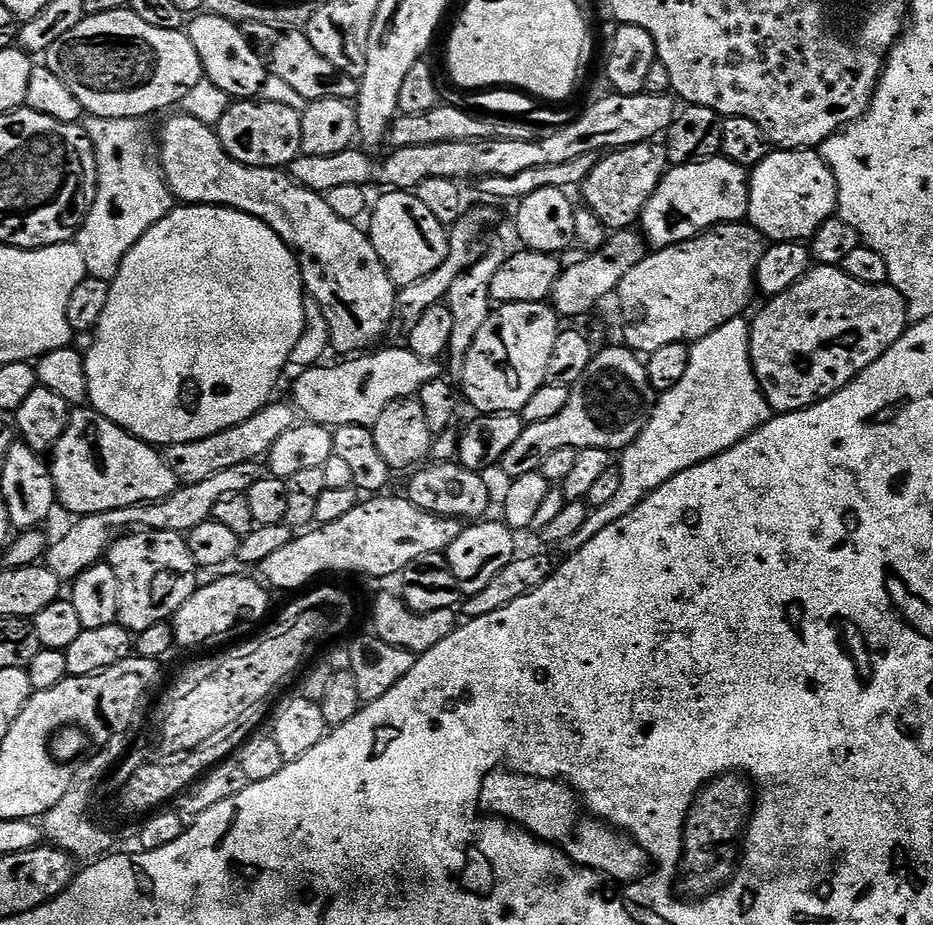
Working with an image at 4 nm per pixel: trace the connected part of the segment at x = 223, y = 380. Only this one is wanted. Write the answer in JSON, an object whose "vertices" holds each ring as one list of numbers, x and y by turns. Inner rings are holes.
{"vertices":[[210,204,173,207,168,216,158,221,134,245,130,254,126,254,110,285,106,308,102,311,101,320,97,322,92,336,96,337,93,338,92,345,86,348,84,357,88,382,87,403,122,430,153,446,185,444,210,438,210,434,230,430,230,426,238,426,238,422,246,422,254,414,258,414,258,410,262,410,273,399,272,391,275,390,284,367,289,367,294,346,298,346,298,338,302,338,306,289,296,253,264,221,233,208]]}

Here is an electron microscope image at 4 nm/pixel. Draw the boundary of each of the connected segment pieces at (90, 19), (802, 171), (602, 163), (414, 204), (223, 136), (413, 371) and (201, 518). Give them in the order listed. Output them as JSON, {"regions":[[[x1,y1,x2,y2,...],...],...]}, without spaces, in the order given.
{"regions":[[[129,7,110,10,110,14,85,16,82,22,78,22,78,26,74,26,74,30,70,30,70,34,62,34,62,38,58,38,58,42,54,42,54,46,50,46,50,50,46,53,46,67,54,74,58,74,58,78,62,78,62,82,66,82,66,86,70,86,70,94,74,94,74,98,78,98,78,102,88,116,118,118,119,120,140,120,145,118,144,116,154,115,155,112,165,111,164,113,167,113,172,110,167,110,167,108,172,108,175,104,177,107,186,98,186,94,190,94,190,90,194,90,194,86,198,86,198,82,205,79,204,67,198,58,198,50,194,50,194,42,190,42,187,31,158,30,158,26,150,26,150,22,142,22,142,18,138,18,138,14,134,14]],[[807,148,774,150,756,167,751,169,750,202,747,223,757,228,765,241,808,242,813,234,840,207,839,184,830,166,819,151]],[[660,142,635,144,609,151,603,158,597,159,594,170,590,170,585,178,582,185,583,203,594,214,598,214,598,218,602,218,605,228,631,229,644,213,644,207,658,190,669,167,667,147]],[[388,190,380,201,375,201,371,209,372,228,370,239,378,258,386,266,388,277,393,284,403,286,410,282,418,282,418,278,426,278,426,274,434,274,442,262,446,262,448,253,449,229,412,190]],[[263,98,237,100,229,103,226,114,215,125,220,144,238,162,251,168,287,169,301,155,302,118,298,110,282,106,282,102,270,102]],[[407,346,383,348,353,355,345,359,348,360,345,364,303,369,292,384,290,397,297,413,305,421,327,424,333,430,344,426,371,428,374,422,378,422,382,410,390,406,390,402,415,397,420,388,426,386,426,382,441,375,441,365,437,361,422,358]],[[251,460,242,466,230,466,230,470,221,470,214,478,206,478,206,482,184,484,177,487,174,494,165,500,153,500,151,504,135,504,132,508,119,508,109,512,99,512,93,516,81,516,57,540,48,545,46,566,62,582,77,580,80,575,95,564,105,559,113,540,129,530,147,530,149,532,178,532,187,534,194,526,202,526,202,522,212,519,214,506,227,496,246,494,254,482,258,482,266,474,263,463]]]}

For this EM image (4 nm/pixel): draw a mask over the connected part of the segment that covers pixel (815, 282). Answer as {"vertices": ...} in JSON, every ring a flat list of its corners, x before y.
{"vertices":[[825,264,809,268,806,275,797,284,790,286,790,290,771,297,765,304,768,305,750,320,752,325,750,354,752,355,752,368,756,372,760,388,763,389,768,404,771,405,773,413,776,414,800,412,804,408,809,408,826,398,830,398,838,390,842,390,848,385,858,374,862,374,862,370,866,370,875,360,882,358,882,354,886,354,886,350,890,350,890,346,894,346,894,342,898,342,898,338,902,338,902,334,910,327,908,304,904,301,903,294,892,287,891,283,867,284,866,282,858,282,858,278,850,278,850,274,846,274,843,267,831,268]]}

